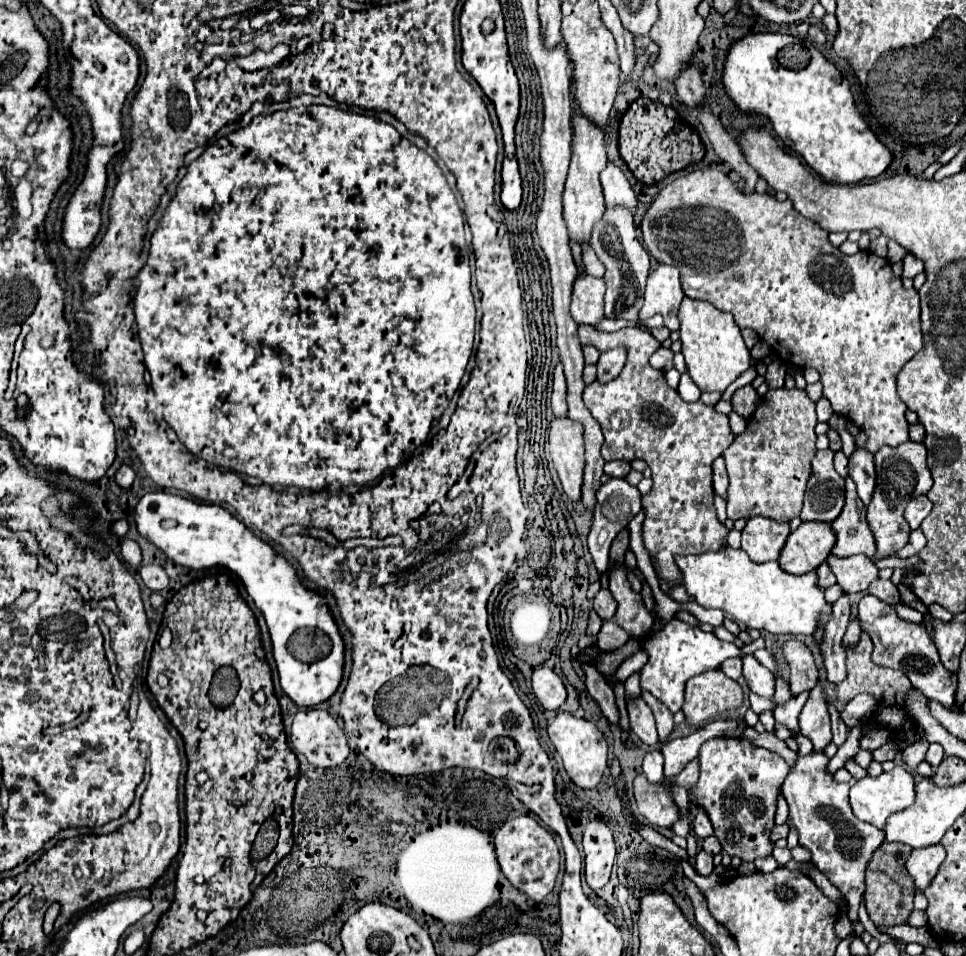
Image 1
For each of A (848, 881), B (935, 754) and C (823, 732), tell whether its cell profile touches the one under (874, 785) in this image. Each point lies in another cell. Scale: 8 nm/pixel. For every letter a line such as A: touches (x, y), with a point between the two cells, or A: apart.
A: touches (857, 817)
B: apart
C: apart

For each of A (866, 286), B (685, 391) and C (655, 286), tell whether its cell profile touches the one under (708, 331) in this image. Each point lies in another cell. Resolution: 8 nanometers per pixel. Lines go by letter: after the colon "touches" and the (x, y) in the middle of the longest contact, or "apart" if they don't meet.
A: touches (717, 308)
B: touches (694, 382)
C: touches (678, 313)

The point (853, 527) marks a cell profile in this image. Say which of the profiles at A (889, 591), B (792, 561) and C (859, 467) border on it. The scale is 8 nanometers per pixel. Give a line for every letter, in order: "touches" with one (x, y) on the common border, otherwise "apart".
A: apart
B: touches (835, 537)
C: touches (856, 490)

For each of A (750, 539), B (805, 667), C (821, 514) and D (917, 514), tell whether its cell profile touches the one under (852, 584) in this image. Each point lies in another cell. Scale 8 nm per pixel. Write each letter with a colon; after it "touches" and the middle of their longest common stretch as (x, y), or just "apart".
A: apart
B: apart
C: apart
D: apart

